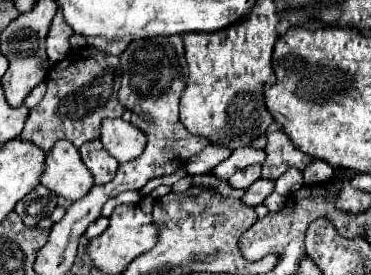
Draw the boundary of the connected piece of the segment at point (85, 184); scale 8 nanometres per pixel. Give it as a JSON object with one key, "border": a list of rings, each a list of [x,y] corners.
{"border":[[[58,141],[46,155],[46,171],[40,183],[64,199],[78,201],[92,189],[94,179],[78,149],[70,141]]]}

